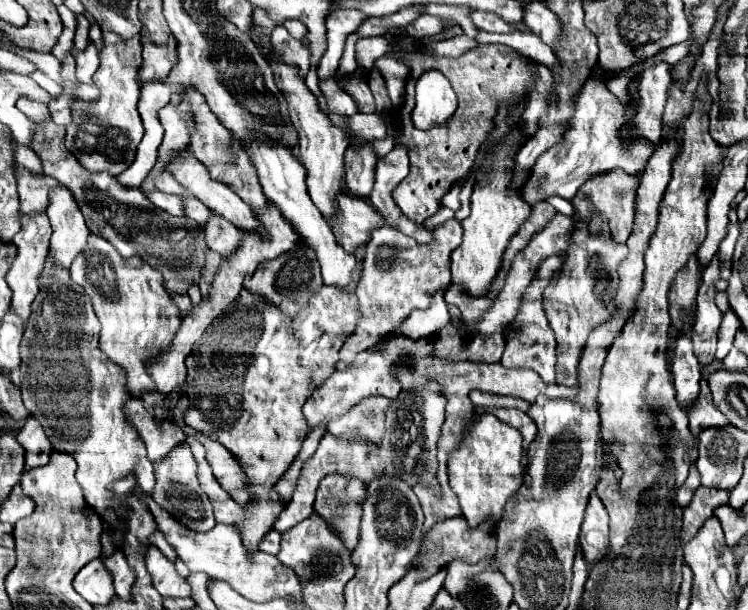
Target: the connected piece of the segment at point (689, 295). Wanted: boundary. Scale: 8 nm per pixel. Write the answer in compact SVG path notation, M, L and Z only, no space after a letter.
M688 258L686 270L680 270L680 274L676 274L676 284L672 282L672 292L668 292L670 316L672 316L672 324L676 328L682 328L682 330L690 328L688 324L682 322L682 316L680 316L678 310L694 306L698 282L700 282L700 270L698 270L698 264L696 264L696 258Z

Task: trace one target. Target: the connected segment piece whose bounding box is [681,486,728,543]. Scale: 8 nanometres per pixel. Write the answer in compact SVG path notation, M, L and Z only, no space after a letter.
M700 486L694 492L692 502L682 509L681 538L683 542L690 541L704 524L704 520L712 516L712 510L716 506L724 506L724 504L728 504L728 492L726 490L712 490L712 488Z

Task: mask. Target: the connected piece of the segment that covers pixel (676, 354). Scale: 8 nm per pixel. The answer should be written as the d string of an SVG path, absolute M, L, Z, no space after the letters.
M680 334L674 340L674 352L672 352L672 376L674 376L674 388L676 398L682 410L688 410L692 402L696 402L700 392L700 364L692 352L692 342L688 336Z

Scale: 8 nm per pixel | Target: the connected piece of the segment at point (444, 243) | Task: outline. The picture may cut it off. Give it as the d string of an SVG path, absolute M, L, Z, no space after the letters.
M456 218L440 224L434 230L434 242L428 246L416 246L416 242L402 234L396 228L382 226L372 232L372 240L366 246L364 272L358 284L358 310L360 320L358 326L348 338L348 342L340 348L340 360L344 364L352 364L358 352L364 352L384 340L384 336L392 334L416 308L428 308L432 296L442 286L450 284L450 254L462 242L462 226Z

